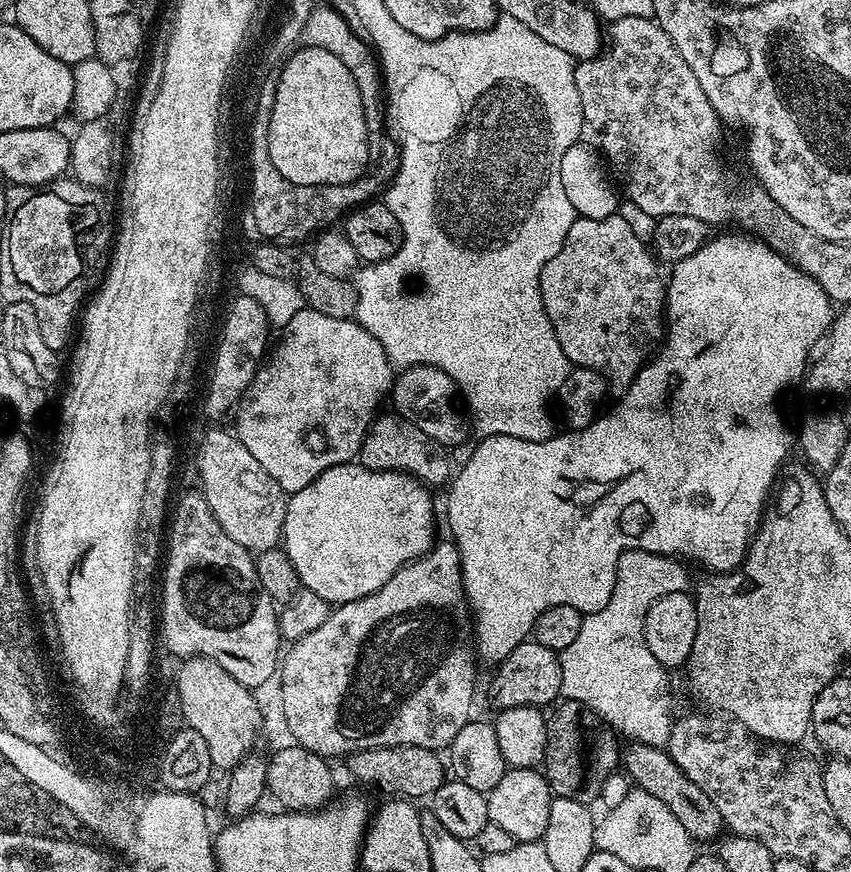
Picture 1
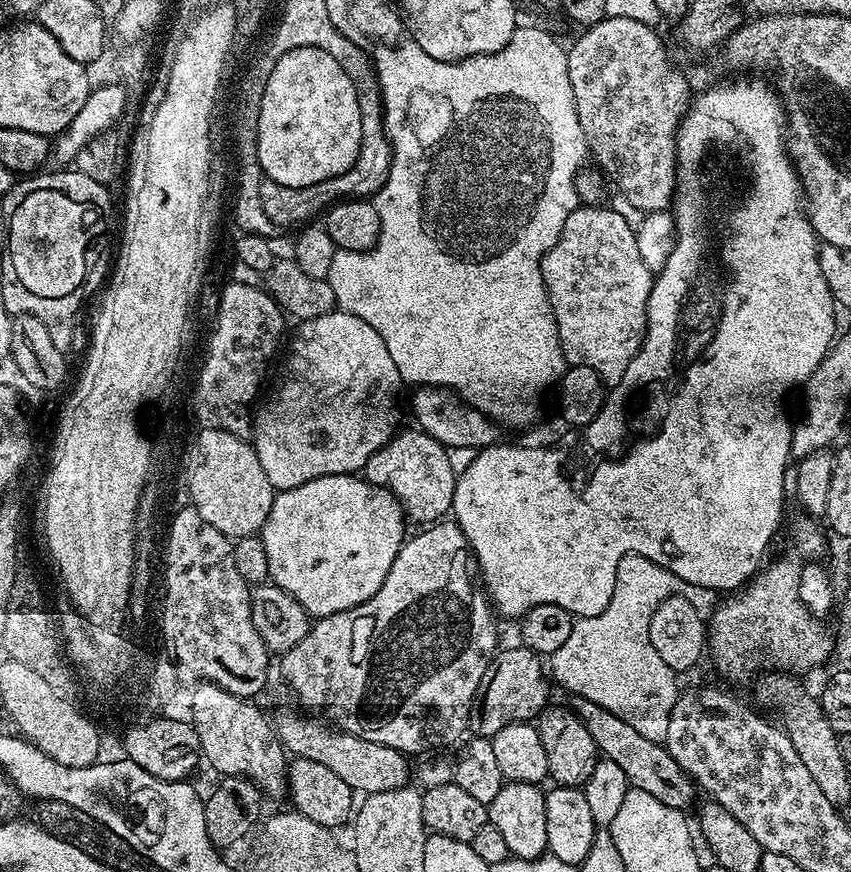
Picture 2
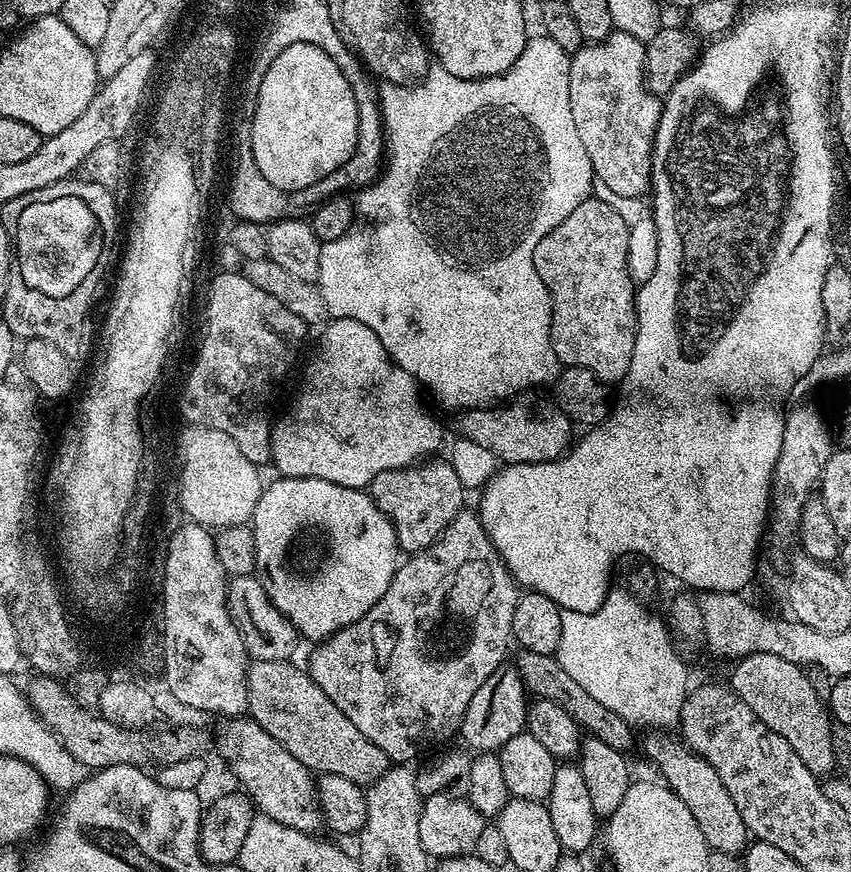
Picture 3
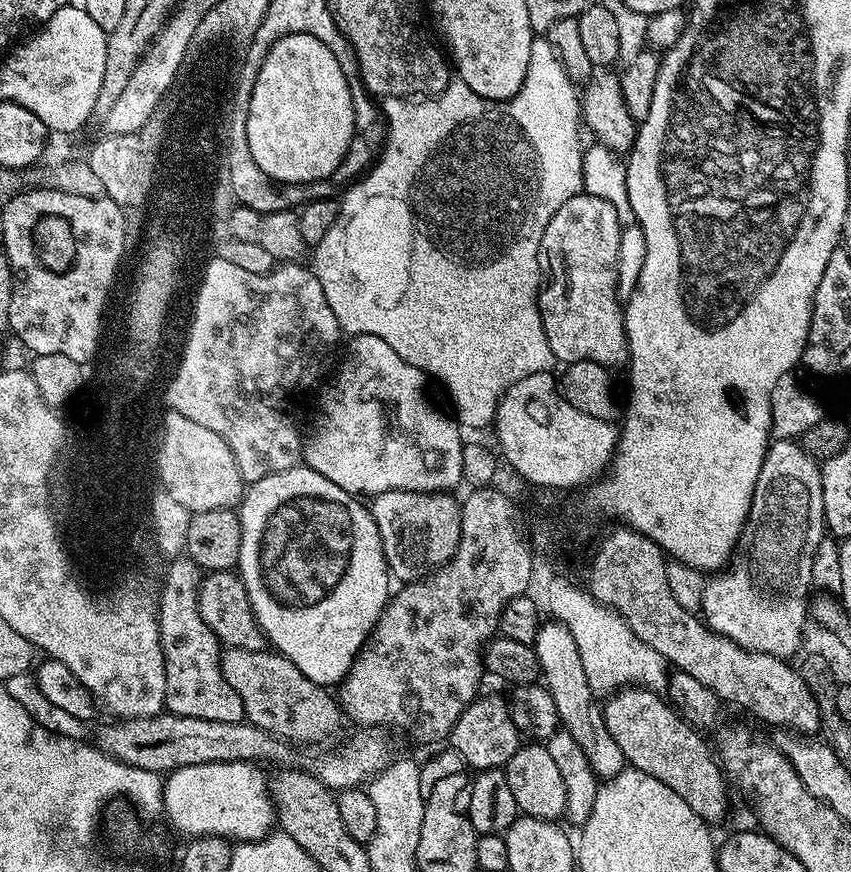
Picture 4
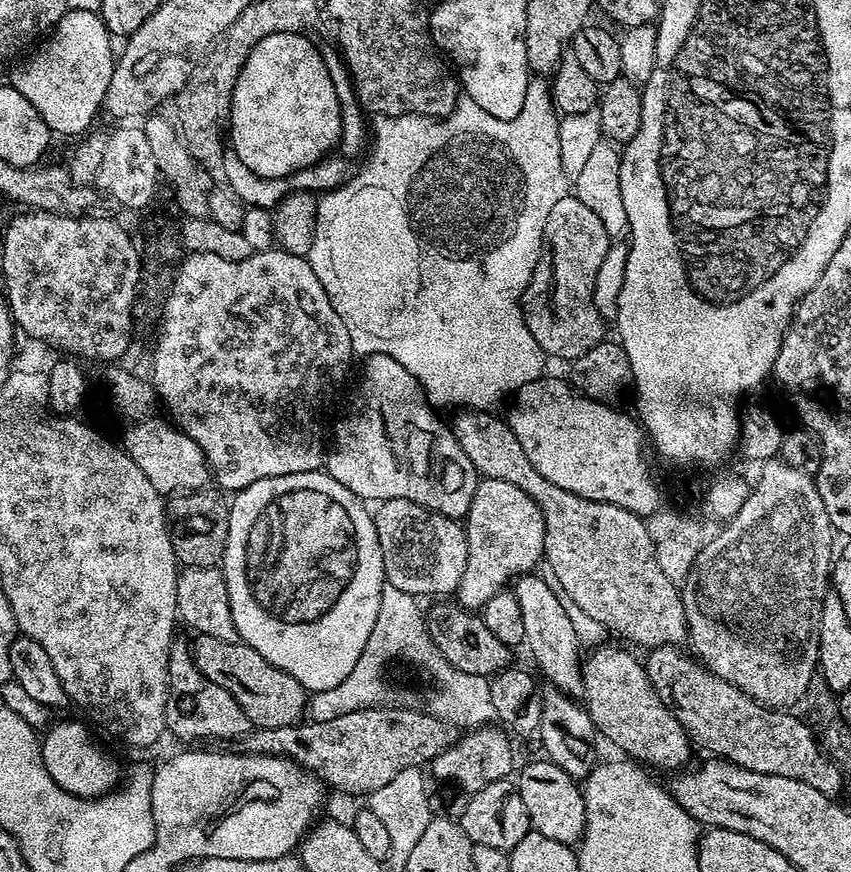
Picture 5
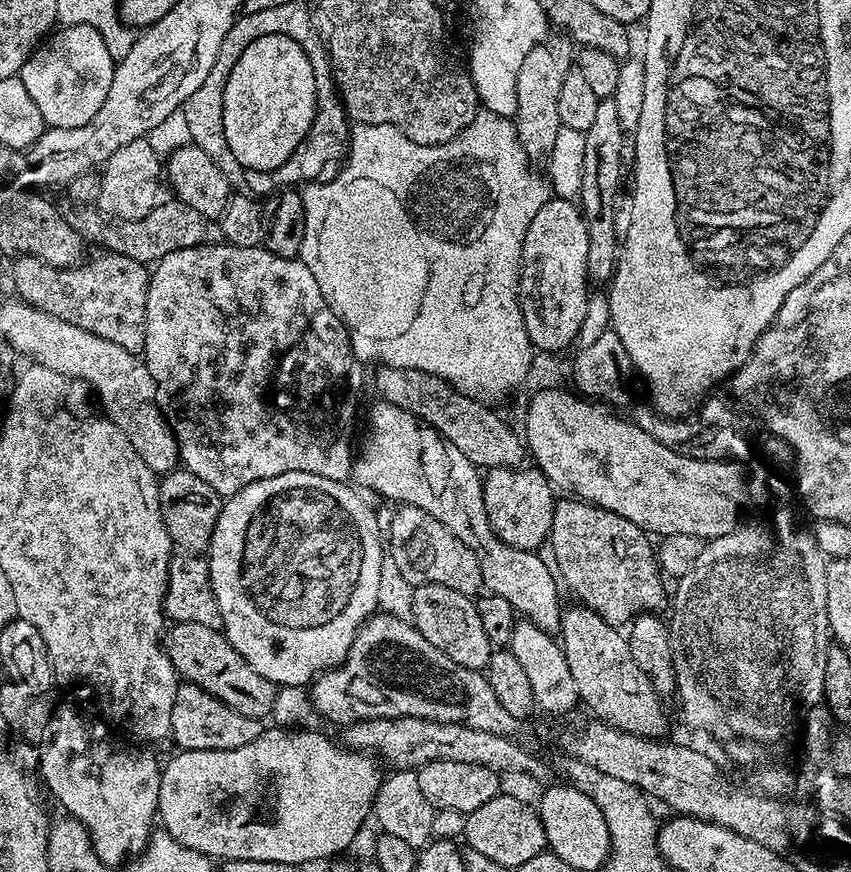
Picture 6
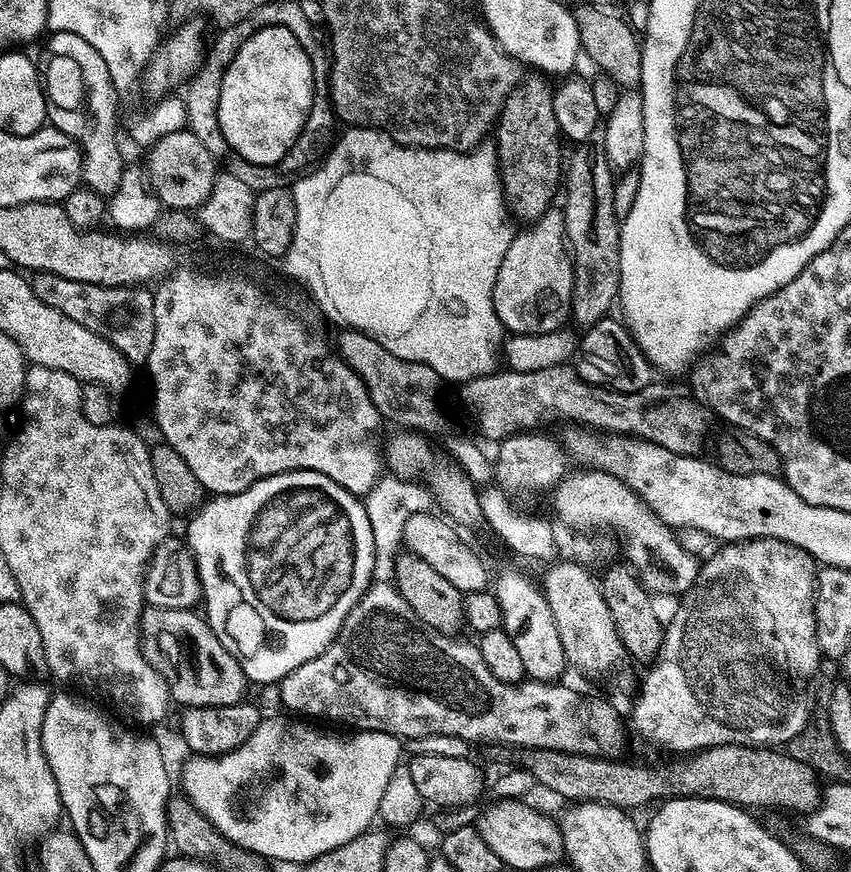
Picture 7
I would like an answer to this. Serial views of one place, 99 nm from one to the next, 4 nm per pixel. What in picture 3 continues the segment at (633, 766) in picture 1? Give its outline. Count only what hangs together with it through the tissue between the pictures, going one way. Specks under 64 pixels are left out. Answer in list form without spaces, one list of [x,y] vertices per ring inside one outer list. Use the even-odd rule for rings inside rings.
[[[521,651],[519,655],[520,657],[514,660],[514,666],[520,672],[520,677],[524,679],[524,687],[533,697],[556,701],[562,706],[562,710],[566,710],[566,714],[570,714],[570,718],[574,718],[574,722],[587,732],[587,735],[606,742],[606,746],[612,746],[619,752],[627,753],[629,751],[633,729],[628,721],[618,714],[614,714],[614,710],[602,706],[602,702],[590,698],[590,694],[586,694],[586,690],[582,690],[582,686],[578,686],[578,682],[574,682],[574,678],[570,678],[570,674],[566,674],[566,670],[562,670],[560,661],[556,659],[555,655],[547,656],[526,651]]]

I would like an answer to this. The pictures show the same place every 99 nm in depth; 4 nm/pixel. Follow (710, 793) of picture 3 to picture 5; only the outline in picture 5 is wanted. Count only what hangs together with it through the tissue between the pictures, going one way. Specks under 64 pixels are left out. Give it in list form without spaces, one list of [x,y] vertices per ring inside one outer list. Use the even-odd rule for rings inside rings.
[[[597,647],[595,650],[587,653],[586,659],[582,664],[584,673],[584,694],[582,703],[587,708],[590,718],[594,722],[597,733],[601,737],[604,736],[616,748],[621,748],[625,757],[631,758],[633,761],[639,762],[641,765],[654,768],[672,768],[671,770],[680,770],[689,763],[688,760],[694,753],[694,745],[688,739],[688,731],[678,722],[678,718],[672,711],[665,706],[662,698],[658,698],[658,694],[654,690],[654,686],[650,682],[650,678],[646,674],[643,663],[638,659],[635,660],[629,649],[624,648],[604,648]]]

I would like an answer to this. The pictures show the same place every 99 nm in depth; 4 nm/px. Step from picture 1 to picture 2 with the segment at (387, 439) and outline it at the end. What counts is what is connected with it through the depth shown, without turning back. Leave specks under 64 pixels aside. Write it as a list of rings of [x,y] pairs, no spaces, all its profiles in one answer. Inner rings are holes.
[[[411,427],[405,432],[397,431],[378,449],[366,462],[362,476],[379,488],[389,488],[404,505],[409,521],[417,520],[420,526],[431,526],[451,513],[458,472],[452,469],[449,449],[430,438],[430,434],[421,432],[419,427]]]

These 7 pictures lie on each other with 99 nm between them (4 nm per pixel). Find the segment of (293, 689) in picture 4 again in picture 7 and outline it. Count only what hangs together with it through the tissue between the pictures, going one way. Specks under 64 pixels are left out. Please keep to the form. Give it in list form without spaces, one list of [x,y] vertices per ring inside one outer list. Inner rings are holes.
[[[145,607],[140,615],[140,649],[146,662],[162,674],[169,697],[184,708],[234,706],[247,697],[250,681],[238,658],[218,642],[199,611]]]

